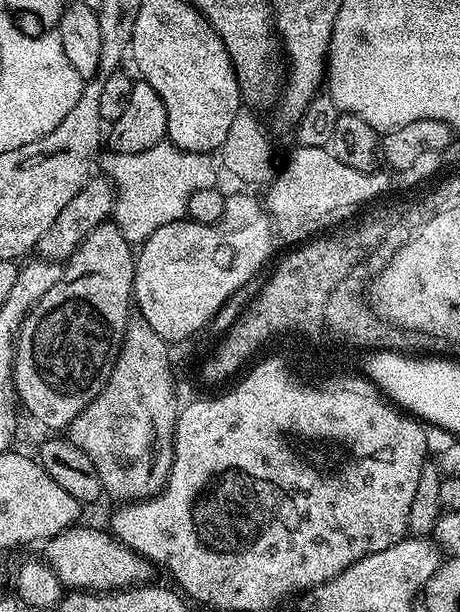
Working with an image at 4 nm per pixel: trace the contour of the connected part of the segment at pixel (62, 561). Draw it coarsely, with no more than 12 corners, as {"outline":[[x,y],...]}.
{"outline":[[77,524],[43,557],[69,591],[127,590],[154,567],[107,529]]}

